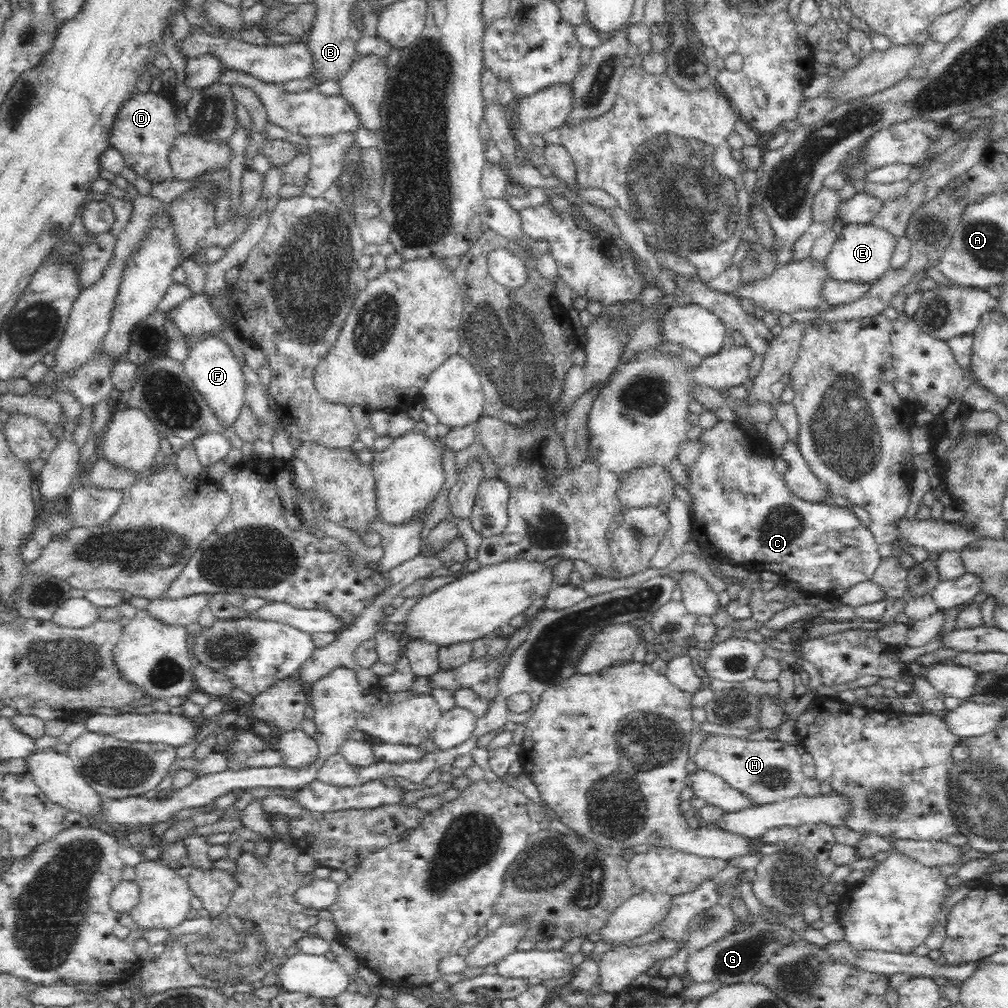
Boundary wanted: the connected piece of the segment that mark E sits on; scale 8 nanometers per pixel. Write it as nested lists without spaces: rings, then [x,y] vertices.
[[[871,223],[847,224],[839,228],[839,237],[823,262],[831,279],[854,284],[872,284],[891,268],[895,237]]]

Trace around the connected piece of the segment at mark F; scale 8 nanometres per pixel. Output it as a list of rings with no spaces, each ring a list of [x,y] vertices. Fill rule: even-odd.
[[[208,336],[208,338],[197,341],[192,340],[188,359],[183,363],[183,366],[189,381],[194,384],[220,427],[225,430],[227,435],[233,432],[232,429],[241,414],[241,410],[246,406],[245,392],[248,384],[238,360],[228,344],[215,336]]]

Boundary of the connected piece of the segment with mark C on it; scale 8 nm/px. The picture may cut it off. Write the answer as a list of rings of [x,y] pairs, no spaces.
[[[716,422],[712,428],[708,428],[708,431],[700,432],[700,452],[696,456],[696,460],[692,464],[685,466],[687,475],[687,482],[684,490],[688,492],[690,496],[690,514],[693,518],[693,526],[691,529],[691,536],[701,546],[701,550],[708,554],[710,557],[725,561],[730,564],[742,564],[746,566],[748,570],[756,570],[756,572],[762,572],[762,570],[768,570],[768,572],[774,572],[779,574],[780,583],[785,584],[790,582],[796,582],[800,584],[802,590],[806,592],[816,592],[816,594],[834,594],[834,596],[840,596],[845,593],[850,587],[855,584],[871,580],[872,575],[875,573],[876,568],[880,564],[881,557],[878,553],[878,544],[874,535],[872,534],[872,527],[862,524],[862,522],[856,517],[849,507],[831,506],[823,504],[821,502],[809,502],[801,500],[798,496],[790,493],[784,485],[782,476],[775,471],[773,463],[773,457],[766,456],[764,452],[760,452],[758,448],[754,448],[751,444],[751,440],[748,438],[748,434],[742,429],[740,424],[733,424],[734,422]]]

